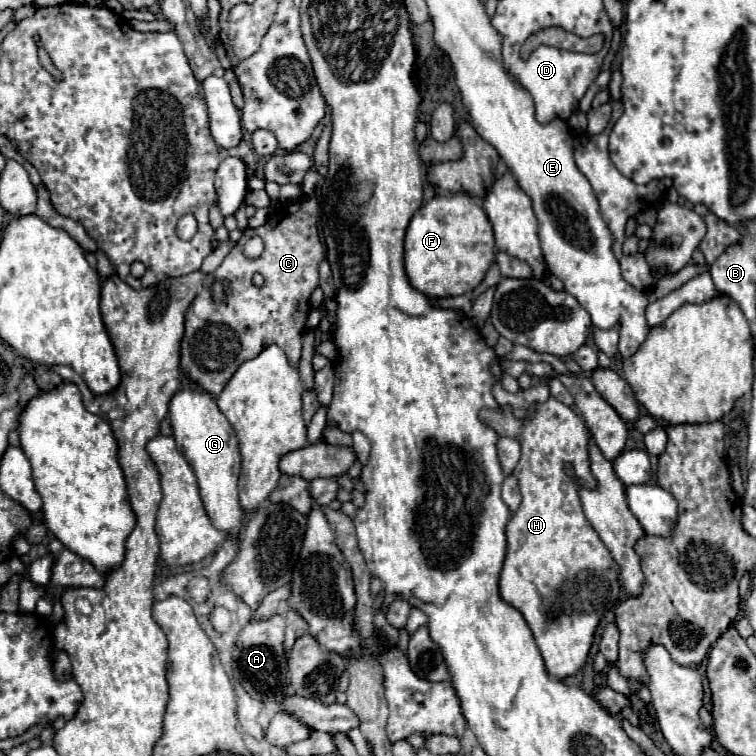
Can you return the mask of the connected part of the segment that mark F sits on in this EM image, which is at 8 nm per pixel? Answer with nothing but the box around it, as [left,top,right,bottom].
[405,193,495,297]

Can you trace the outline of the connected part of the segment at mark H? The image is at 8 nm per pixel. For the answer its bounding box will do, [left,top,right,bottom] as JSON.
[479,397,619,679]

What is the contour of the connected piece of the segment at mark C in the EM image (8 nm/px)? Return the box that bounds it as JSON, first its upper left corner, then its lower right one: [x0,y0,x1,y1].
[181,195,325,397]

